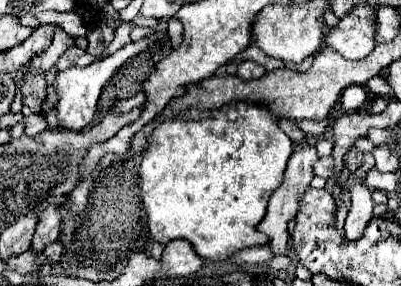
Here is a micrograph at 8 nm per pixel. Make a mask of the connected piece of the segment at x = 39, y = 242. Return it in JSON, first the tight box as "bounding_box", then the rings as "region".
{"bounding_box":[31,205,61,255],"region":[[[49,205],[39,217],[39,225],[33,235],[31,251],[35,255],[43,255],[43,249],[49,243],[55,243],[59,239],[59,229],[61,229],[61,211],[59,211],[59,207]]]}

